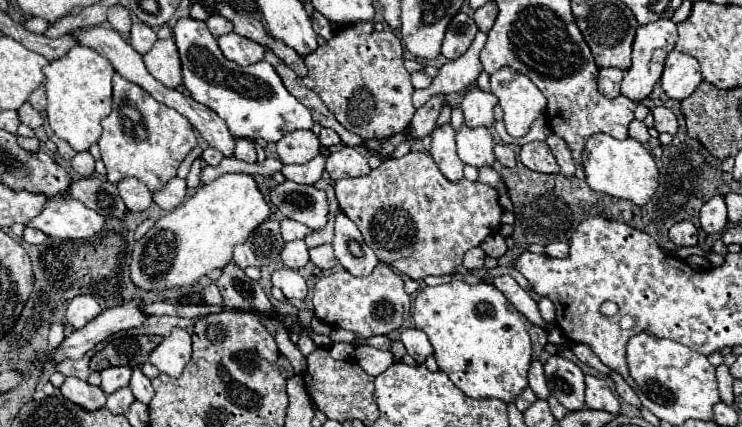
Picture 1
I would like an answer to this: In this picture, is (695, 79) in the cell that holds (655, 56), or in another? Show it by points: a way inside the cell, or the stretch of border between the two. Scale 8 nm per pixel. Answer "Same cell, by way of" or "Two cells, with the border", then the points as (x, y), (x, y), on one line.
Two cells, with the border (660, 82), (663, 74), (663, 69), (665, 66), (665, 61), (667, 60), (669, 53), (674, 50)

